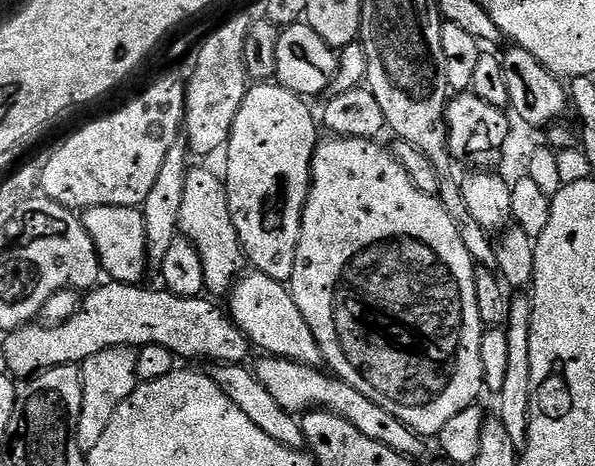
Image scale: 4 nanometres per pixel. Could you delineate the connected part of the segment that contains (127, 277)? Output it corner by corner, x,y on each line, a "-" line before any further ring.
97,206
81,211
82,227
92,238
98,253
98,265
107,279
137,286
143,281
148,263
146,249
148,236
144,228
144,216
137,206

